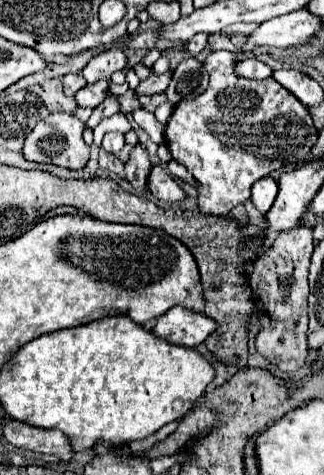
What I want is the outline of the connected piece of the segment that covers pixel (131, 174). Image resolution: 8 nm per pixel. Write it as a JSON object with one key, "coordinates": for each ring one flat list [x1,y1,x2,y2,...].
{"coordinates":[[140,143,134,145,134,149,130,153,130,159,126,163,126,179,128,179,128,183,138,191,146,191,150,169,152,169,152,165,148,161,146,149]]}

